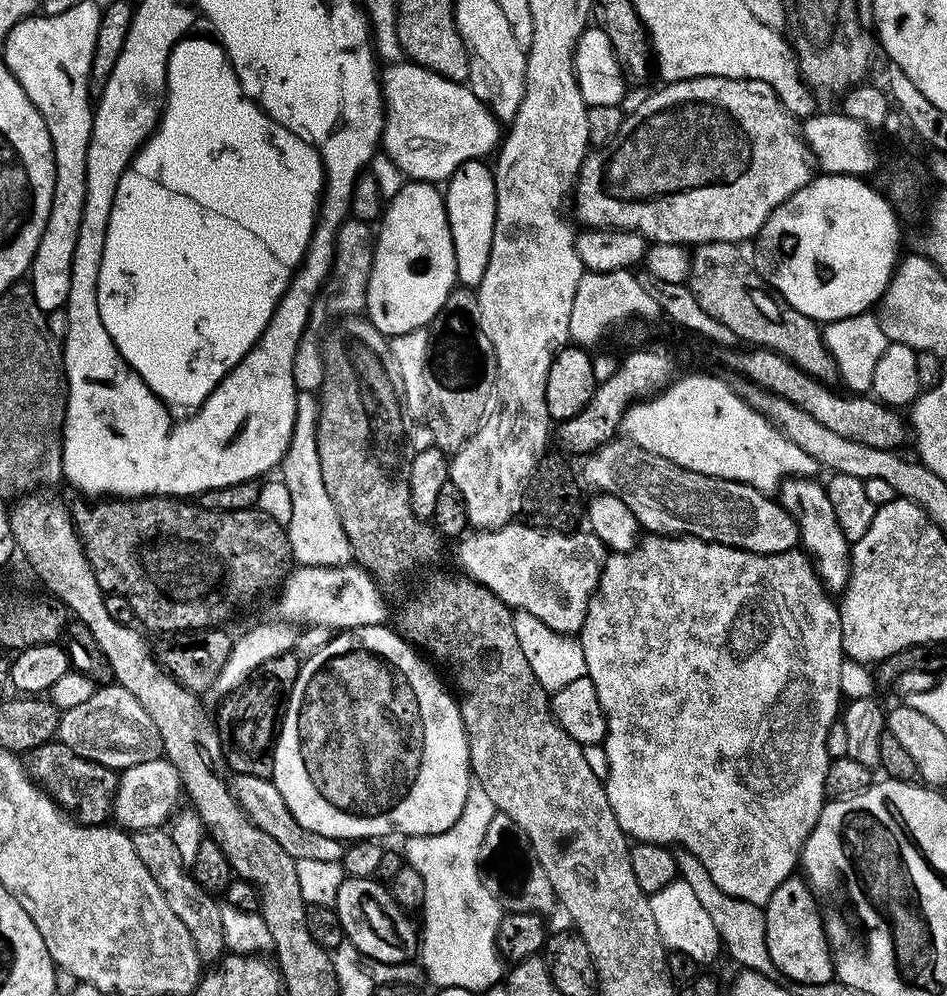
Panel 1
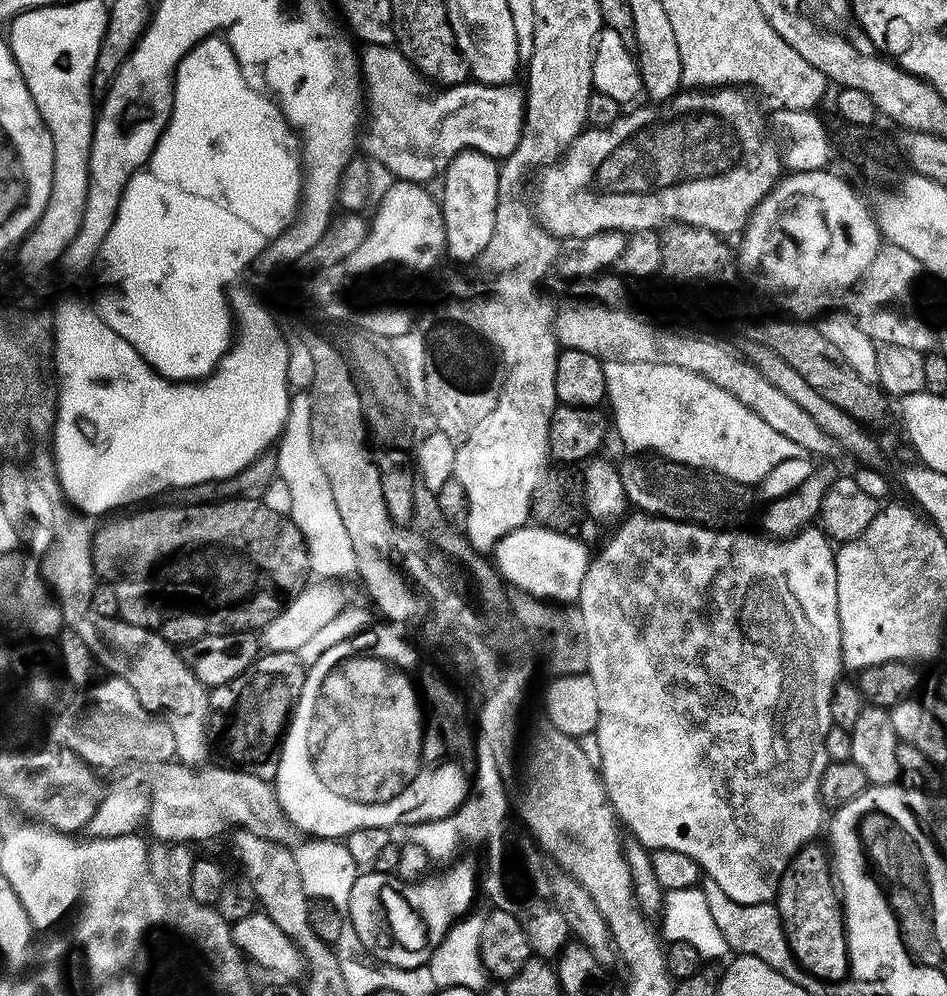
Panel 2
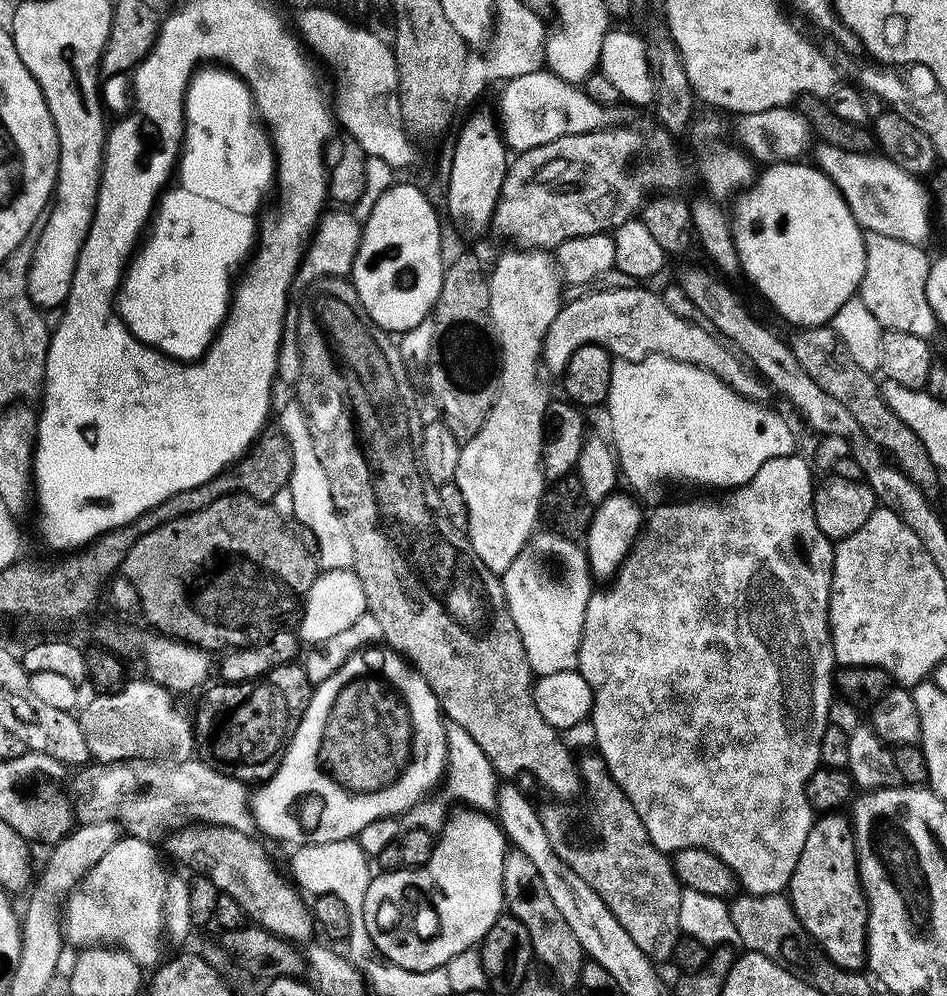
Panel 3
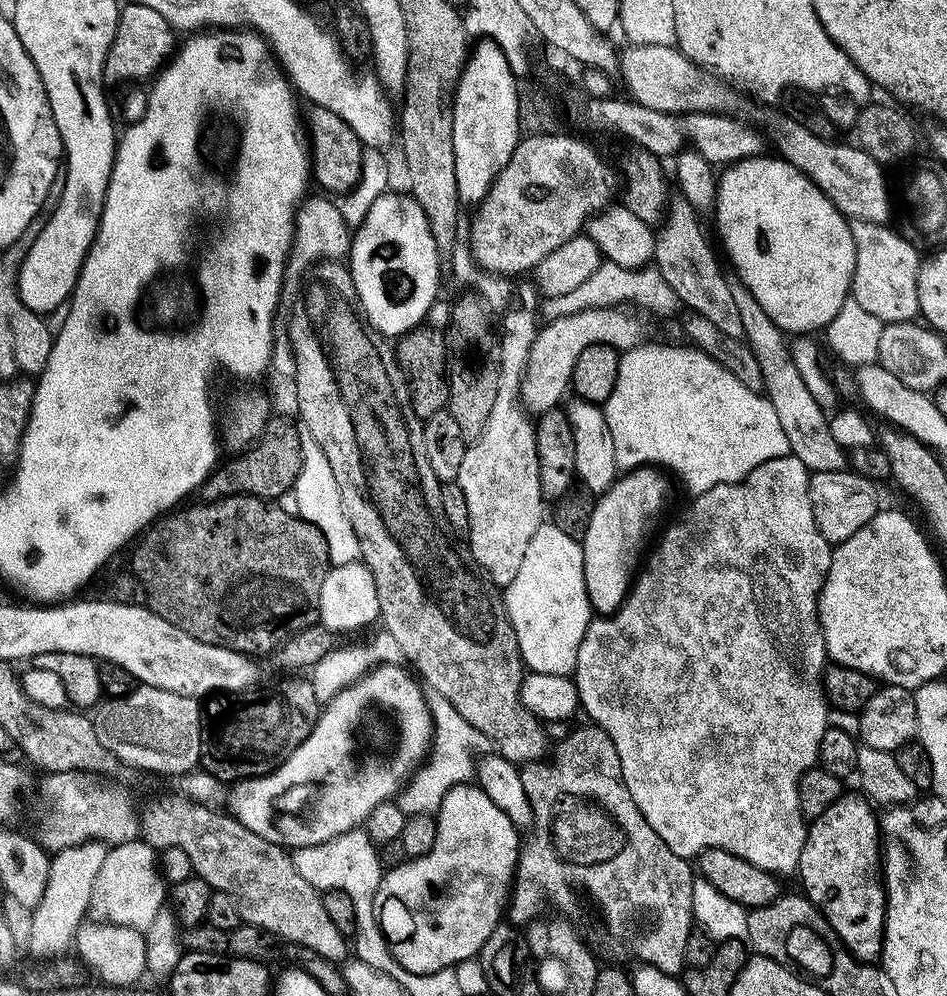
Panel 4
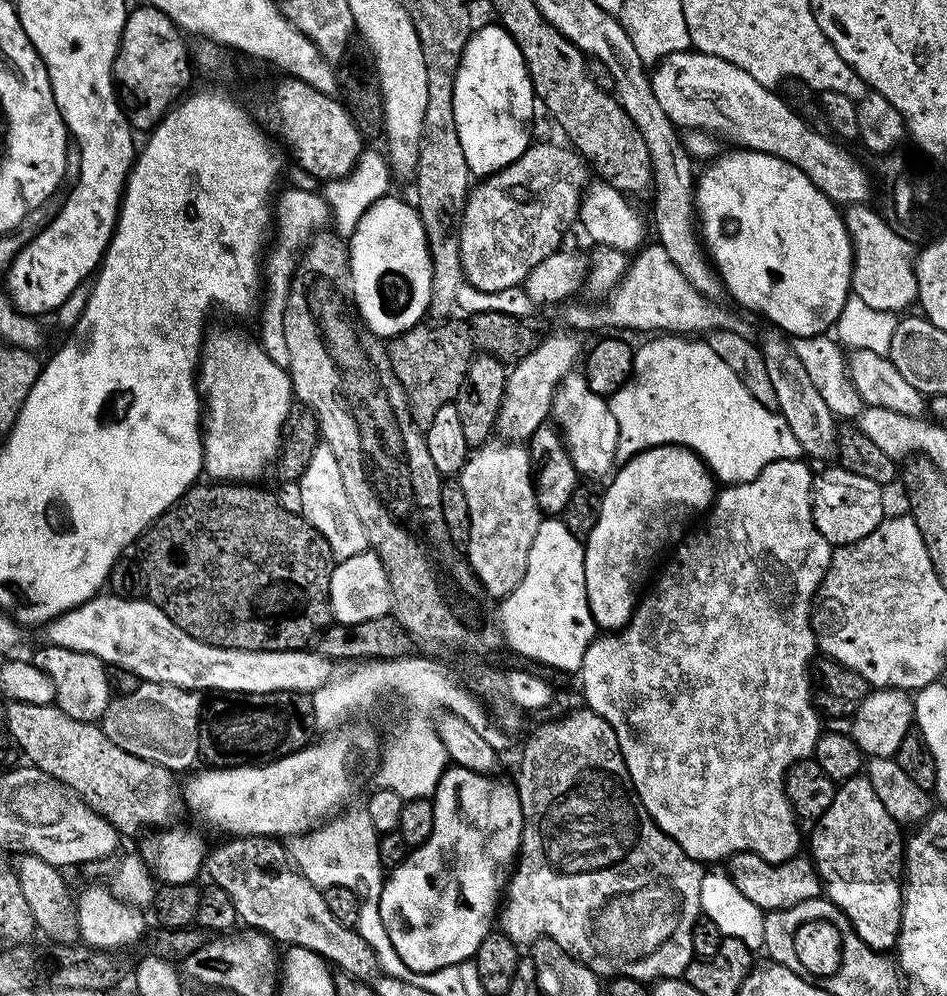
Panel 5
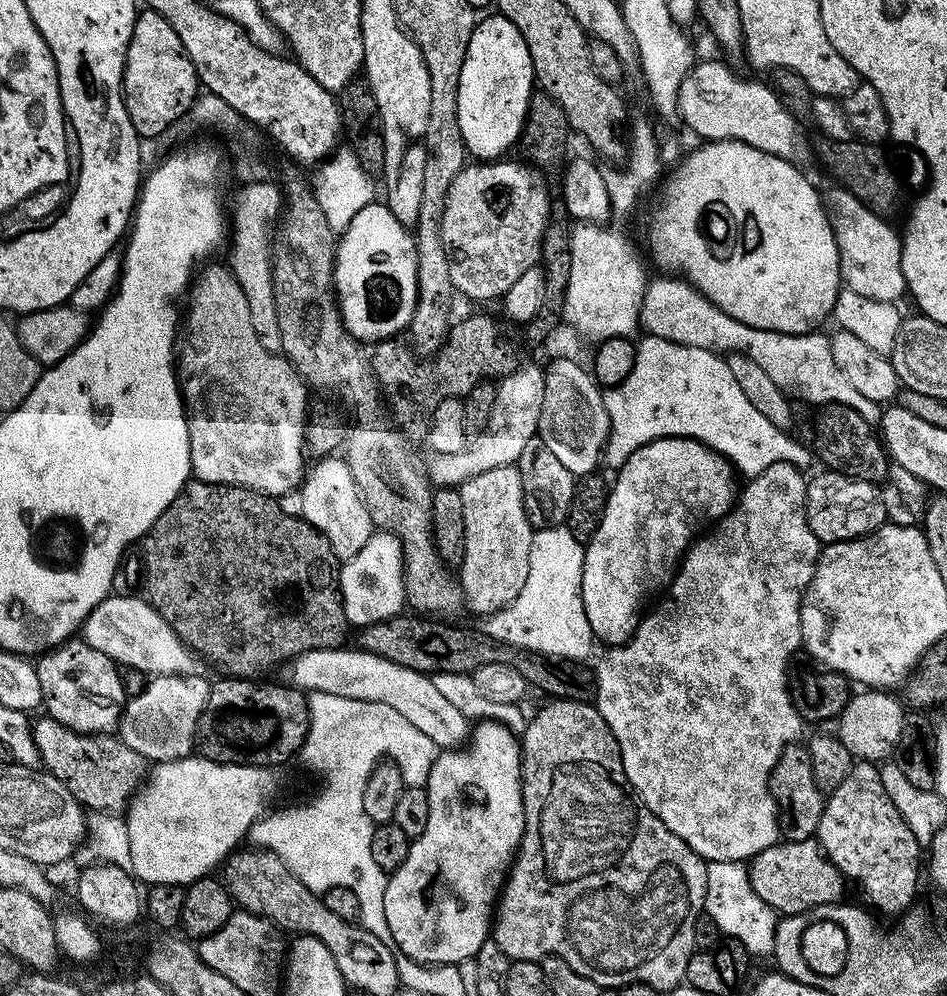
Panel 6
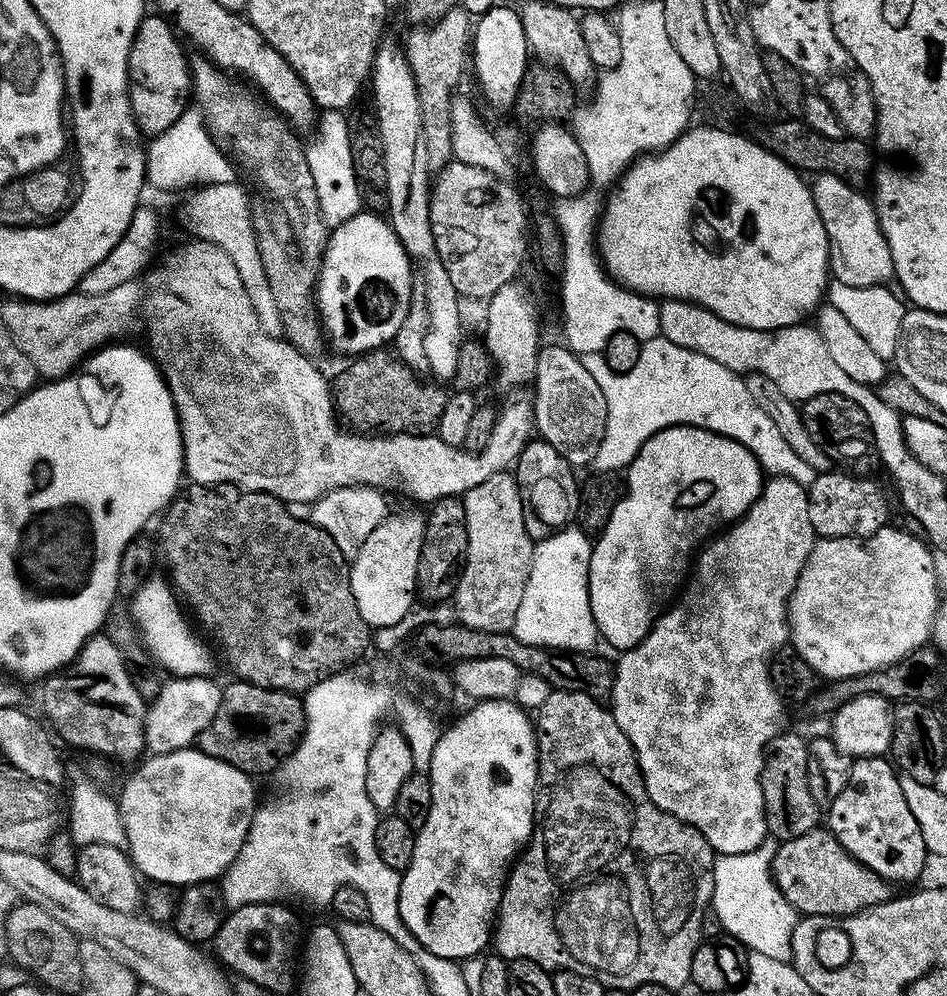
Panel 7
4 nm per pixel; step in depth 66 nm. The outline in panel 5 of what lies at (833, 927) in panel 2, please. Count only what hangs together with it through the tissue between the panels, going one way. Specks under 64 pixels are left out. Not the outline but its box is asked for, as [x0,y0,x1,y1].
[810,775,906,953]

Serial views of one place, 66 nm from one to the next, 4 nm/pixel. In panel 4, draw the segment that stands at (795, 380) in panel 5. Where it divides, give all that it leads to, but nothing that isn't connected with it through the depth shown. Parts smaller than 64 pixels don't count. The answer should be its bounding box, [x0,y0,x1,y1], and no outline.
[725,271,850,473]

